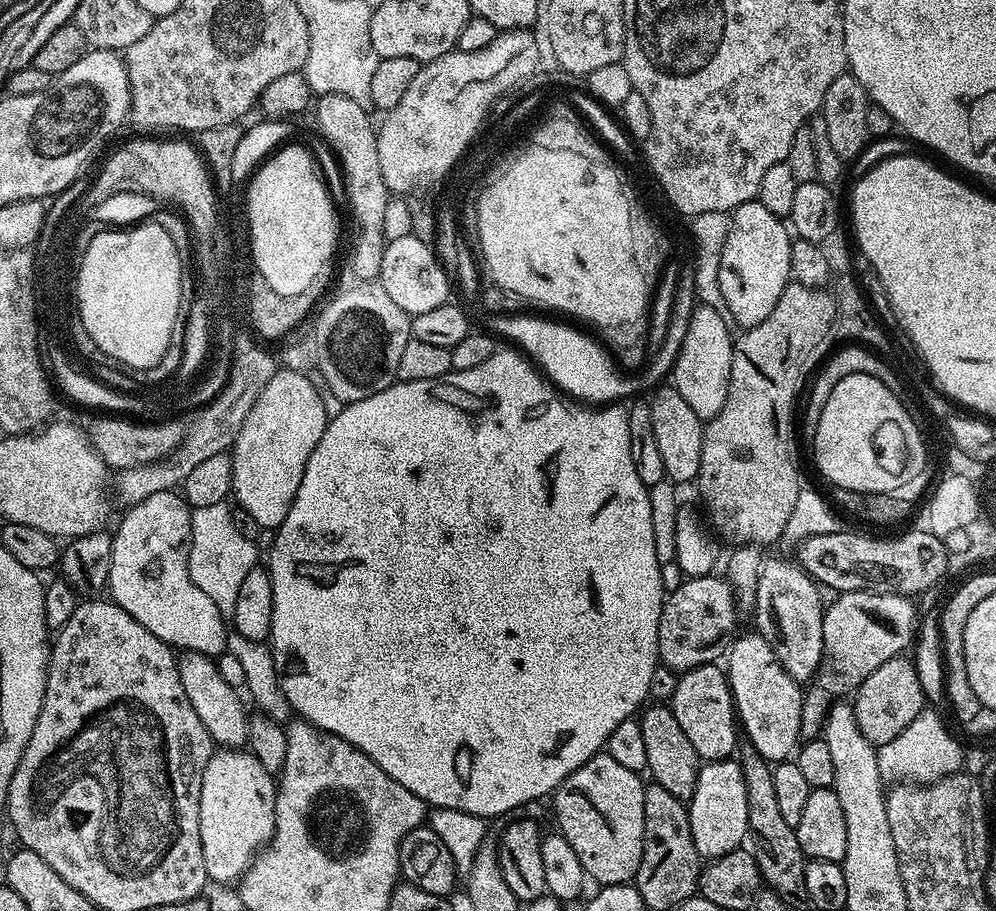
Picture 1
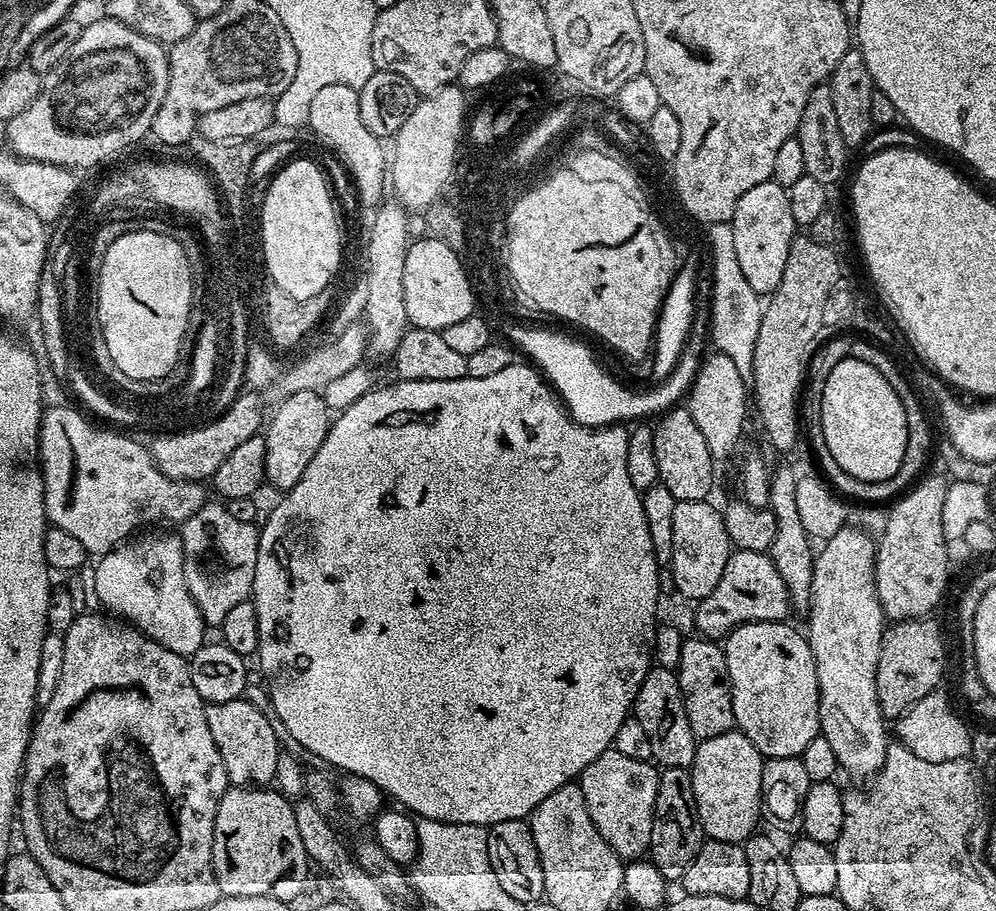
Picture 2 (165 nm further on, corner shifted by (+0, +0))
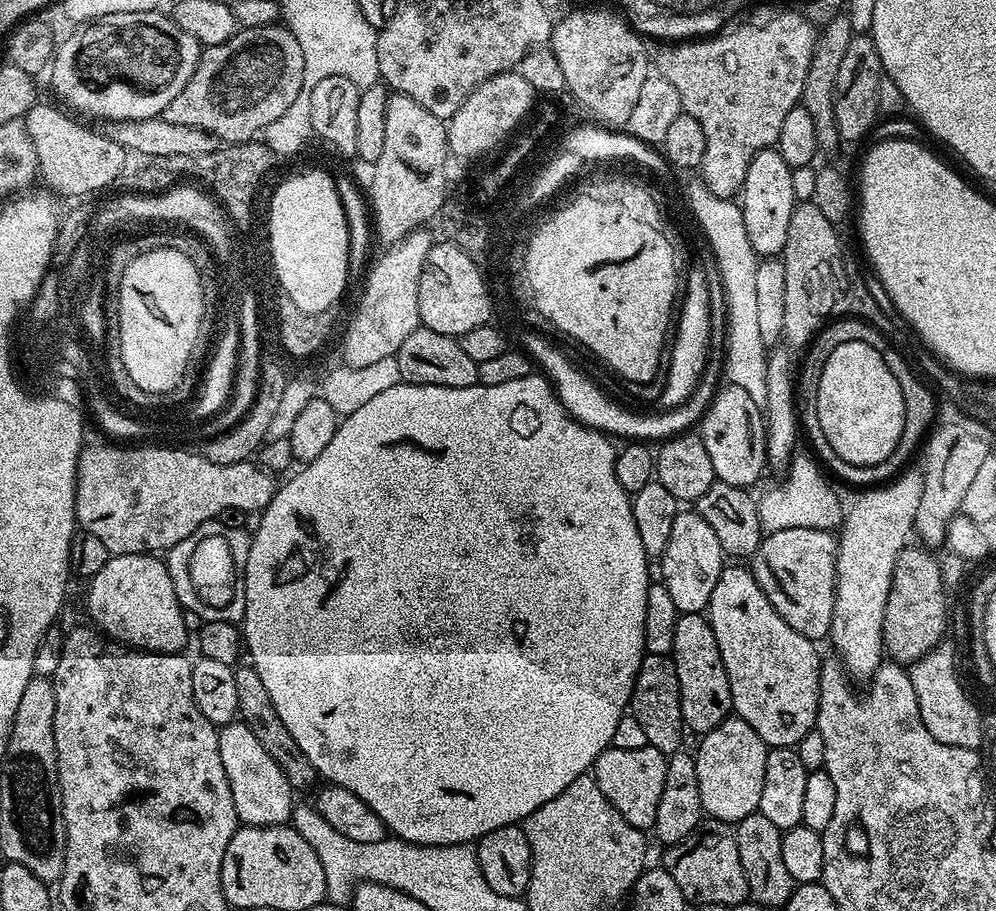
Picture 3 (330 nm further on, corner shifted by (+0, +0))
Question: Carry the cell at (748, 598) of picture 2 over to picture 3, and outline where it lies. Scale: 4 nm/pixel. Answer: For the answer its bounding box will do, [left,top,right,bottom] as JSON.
[750,528,838,642]

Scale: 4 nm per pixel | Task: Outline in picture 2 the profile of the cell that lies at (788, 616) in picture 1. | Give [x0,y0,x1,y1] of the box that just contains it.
[768,468,814,609]

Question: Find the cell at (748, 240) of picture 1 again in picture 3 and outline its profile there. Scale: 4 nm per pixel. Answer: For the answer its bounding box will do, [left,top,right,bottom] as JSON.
[738,147,798,258]

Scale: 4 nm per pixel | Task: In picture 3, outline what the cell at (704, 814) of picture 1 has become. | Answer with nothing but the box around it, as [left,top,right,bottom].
[694,714,768,825]

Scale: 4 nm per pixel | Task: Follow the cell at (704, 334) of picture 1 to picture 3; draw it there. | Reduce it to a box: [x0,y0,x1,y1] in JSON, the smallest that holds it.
[698,383,768,490]

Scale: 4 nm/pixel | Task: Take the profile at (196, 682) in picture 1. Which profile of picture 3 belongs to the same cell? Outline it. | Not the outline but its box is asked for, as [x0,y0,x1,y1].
[218,722,294,828]

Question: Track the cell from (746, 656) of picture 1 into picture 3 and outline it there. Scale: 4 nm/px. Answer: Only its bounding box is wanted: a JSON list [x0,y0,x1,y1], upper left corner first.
[706,567,822,748]

